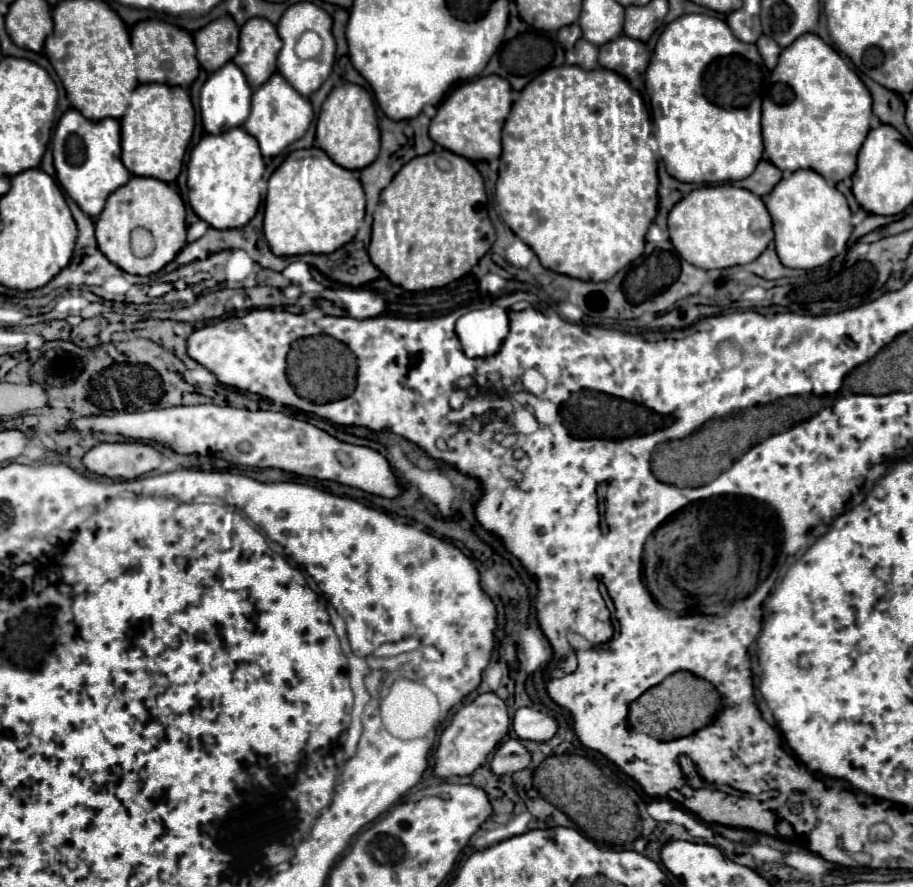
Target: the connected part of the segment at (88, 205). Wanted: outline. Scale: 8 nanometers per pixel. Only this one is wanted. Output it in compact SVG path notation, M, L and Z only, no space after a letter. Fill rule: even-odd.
M69 109L53 133L53 159L61 187L89 217L99 217L107 197L131 179L121 163L121 127L117 119L91 123L77 109Z

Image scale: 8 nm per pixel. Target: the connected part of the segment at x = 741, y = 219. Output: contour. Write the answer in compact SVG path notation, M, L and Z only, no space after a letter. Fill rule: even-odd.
M733 185L691 191L669 213L669 239L685 261L699 269L727 269L755 261L773 241L771 217L761 197Z

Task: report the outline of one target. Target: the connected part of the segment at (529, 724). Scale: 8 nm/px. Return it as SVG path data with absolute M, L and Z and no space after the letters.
M517 709L513 715L513 731L519 739L549 741L557 731L557 721L537 709Z

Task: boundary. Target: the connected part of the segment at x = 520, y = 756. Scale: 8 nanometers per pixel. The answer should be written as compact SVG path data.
M509 739L503 741L497 751L493 753L491 759L491 771L495 775L505 775L505 773L515 773L525 769L531 763L531 755L529 751L517 741L517 739Z

